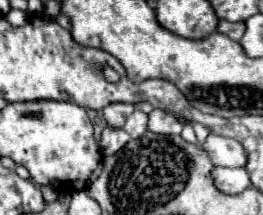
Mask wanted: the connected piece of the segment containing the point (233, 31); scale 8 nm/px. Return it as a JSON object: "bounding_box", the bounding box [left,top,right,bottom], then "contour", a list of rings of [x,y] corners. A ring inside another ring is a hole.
{"bounding_box":[218,19,246,41],"contour":[[[222,19],[222,21],[218,23],[218,31],[224,33],[224,35],[228,35],[228,37],[234,39],[234,41],[240,41],[240,39],[242,39],[244,29],[246,29],[246,25],[244,25],[242,21],[232,23],[232,21],[224,21],[224,19]]]}

